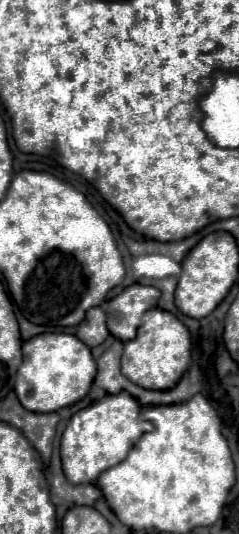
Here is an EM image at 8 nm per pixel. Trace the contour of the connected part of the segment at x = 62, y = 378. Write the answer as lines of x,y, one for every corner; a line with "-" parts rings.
40,334
24,342
22,366
16,376
16,396
20,404
36,414
56,412
80,402
96,376
96,362
90,348
72,334

